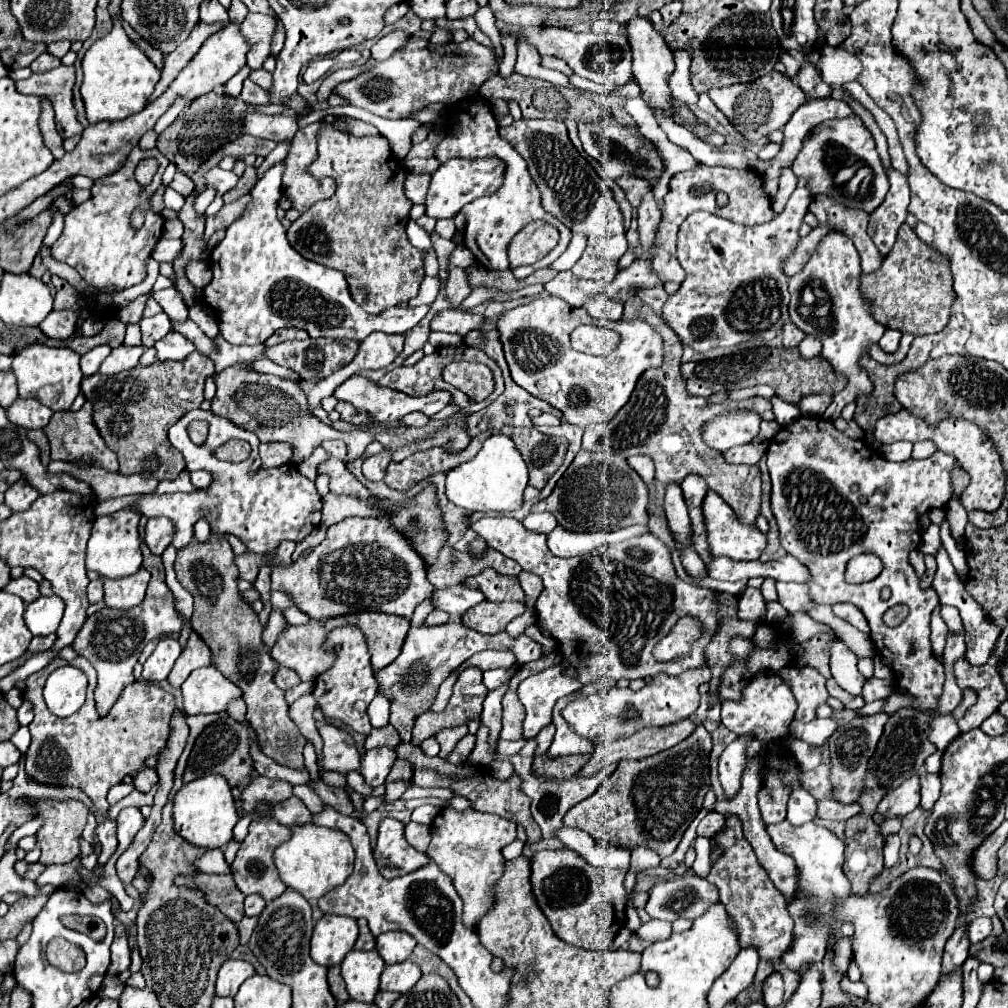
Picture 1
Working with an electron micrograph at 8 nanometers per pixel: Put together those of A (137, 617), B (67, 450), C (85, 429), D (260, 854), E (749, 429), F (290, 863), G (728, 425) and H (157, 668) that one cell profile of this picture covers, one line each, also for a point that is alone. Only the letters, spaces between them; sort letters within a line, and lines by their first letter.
A
B C
D
E G
F
H

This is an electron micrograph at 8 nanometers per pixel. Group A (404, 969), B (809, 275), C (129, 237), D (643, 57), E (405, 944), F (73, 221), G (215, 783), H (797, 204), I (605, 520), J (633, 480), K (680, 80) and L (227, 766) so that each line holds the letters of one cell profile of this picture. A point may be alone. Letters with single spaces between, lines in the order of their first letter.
A
B
C F
D
E
G
H
I J
K
L

